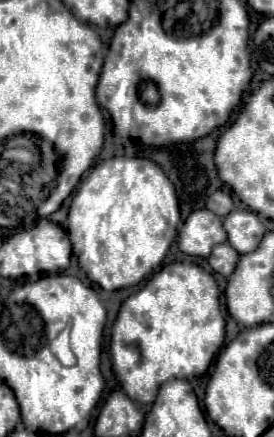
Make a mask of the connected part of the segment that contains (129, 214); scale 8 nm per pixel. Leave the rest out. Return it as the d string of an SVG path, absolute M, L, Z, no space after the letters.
M112 157L98 163L80 183L68 211L68 235L72 241L72 251L88 279L106 291L134 287L159 267L172 241L176 239L178 223L180 209L174 185L166 173L146 157Z

